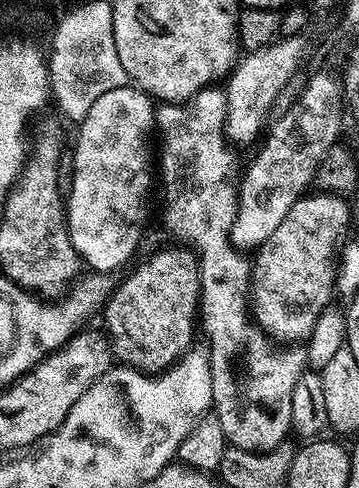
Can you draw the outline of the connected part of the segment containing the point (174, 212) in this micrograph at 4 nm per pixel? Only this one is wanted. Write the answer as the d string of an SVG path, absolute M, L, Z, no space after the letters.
M224 88L201 89L189 101L158 104L155 125L159 137L161 133L159 177L165 180L165 225L195 250L201 262L199 311L209 340L212 412L223 423L223 435L232 448L266 453L290 436L291 391L306 372L307 362L301 347L277 353L247 312L251 265L229 240L237 214L237 189L229 182L233 157L225 139Z

